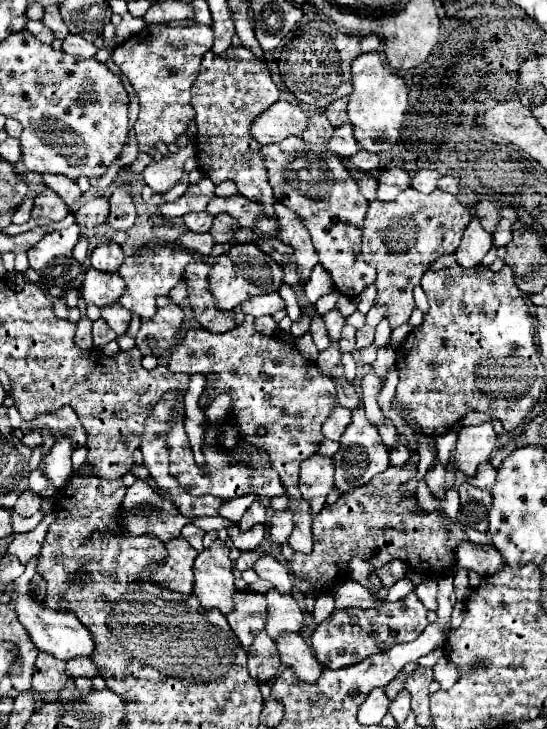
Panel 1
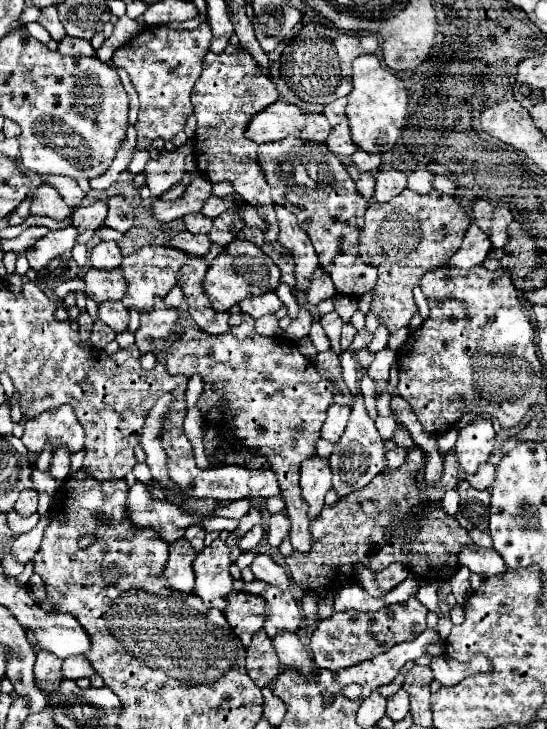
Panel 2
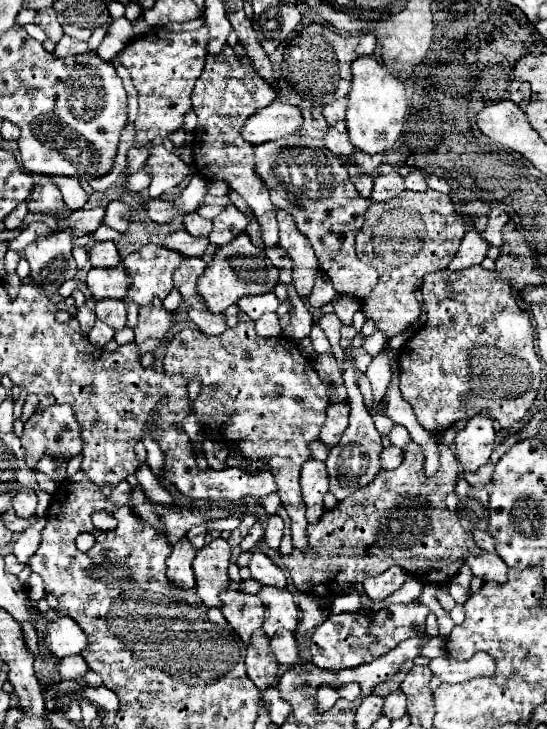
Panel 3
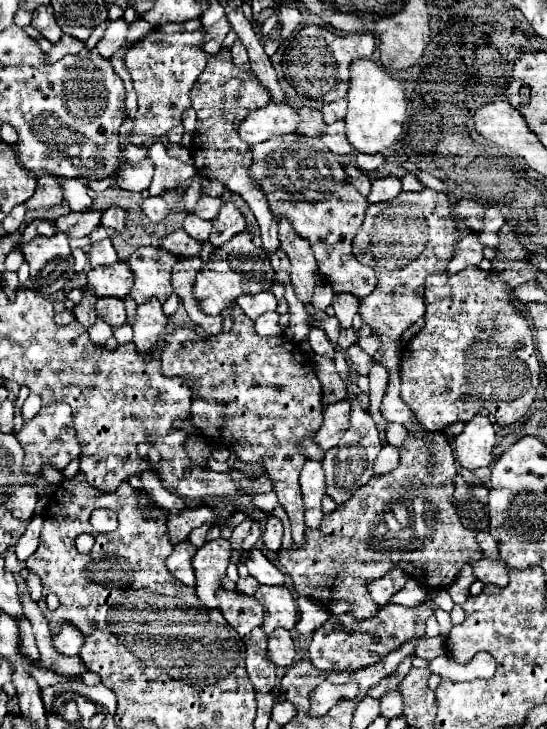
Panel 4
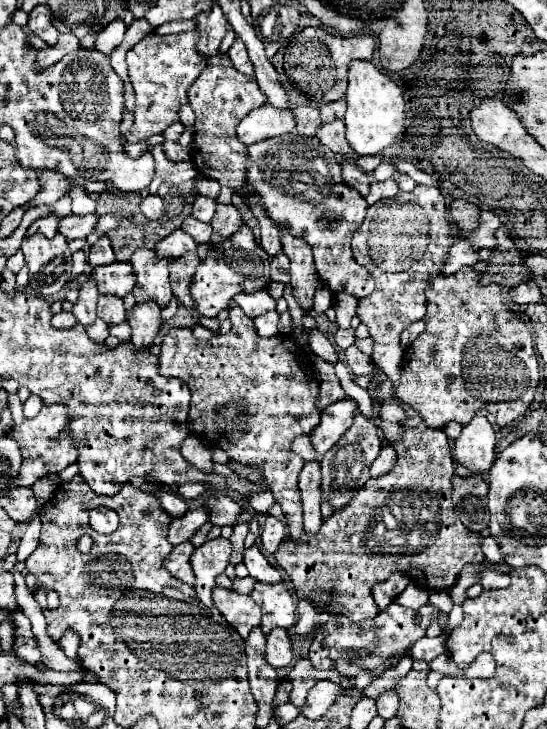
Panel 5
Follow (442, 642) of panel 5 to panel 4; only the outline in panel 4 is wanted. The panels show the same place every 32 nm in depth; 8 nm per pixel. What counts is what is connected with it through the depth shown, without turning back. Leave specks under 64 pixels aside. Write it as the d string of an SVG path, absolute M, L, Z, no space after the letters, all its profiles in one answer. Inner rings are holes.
M424 636L416 644L416 656L426 658L426 660L434 660L436 656L442 656L446 652L444 644L446 644L446 636L436 636L436 638Z

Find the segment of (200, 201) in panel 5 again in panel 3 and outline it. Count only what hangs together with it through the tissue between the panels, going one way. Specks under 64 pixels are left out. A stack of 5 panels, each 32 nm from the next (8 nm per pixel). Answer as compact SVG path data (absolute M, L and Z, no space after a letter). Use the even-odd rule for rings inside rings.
M206 196L204 200L202 200L202 204L200 204L200 208L198 208L198 214L202 216L202 218L208 218L208 220L212 220L212 218L216 218L224 208L226 208L226 204L222 204L220 200L228 200L228 198L218 198L218 196Z

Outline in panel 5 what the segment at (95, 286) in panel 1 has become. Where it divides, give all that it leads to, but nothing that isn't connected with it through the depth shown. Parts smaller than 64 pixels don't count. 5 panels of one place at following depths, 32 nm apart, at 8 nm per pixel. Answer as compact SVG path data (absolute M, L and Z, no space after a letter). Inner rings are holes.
M114 262L108 266L94 268L88 278L96 282L98 294L112 294L118 298L124 298L126 294L130 294L136 280L134 270L128 262Z

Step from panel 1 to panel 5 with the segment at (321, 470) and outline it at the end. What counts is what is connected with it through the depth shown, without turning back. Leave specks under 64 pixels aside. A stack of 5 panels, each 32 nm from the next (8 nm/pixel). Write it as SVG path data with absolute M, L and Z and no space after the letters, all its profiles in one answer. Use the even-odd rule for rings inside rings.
M306 462L300 472L300 496L304 504L304 530L306 532L318 532L322 524L320 514L320 500L322 500L322 472L318 462Z

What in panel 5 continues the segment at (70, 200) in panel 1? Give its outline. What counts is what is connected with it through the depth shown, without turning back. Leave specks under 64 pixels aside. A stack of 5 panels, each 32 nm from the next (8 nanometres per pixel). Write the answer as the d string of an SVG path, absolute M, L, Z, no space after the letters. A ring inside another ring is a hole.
M72 182L66 196L70 196L70 200L72 200L74 214L94 214L96 212L96 202L86 194L86 190L80 182Z

